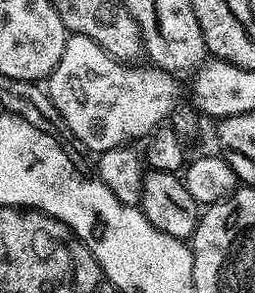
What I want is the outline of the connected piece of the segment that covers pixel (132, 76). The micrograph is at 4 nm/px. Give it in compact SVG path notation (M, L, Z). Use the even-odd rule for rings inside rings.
M78 33L66 36L65 46L63 47L63 59L59 59L59 63L55 67L55 71L49 74L47 78L47 92L53 101L53 106L59 111L59 115L65 121L65 128L69 130L72 140L74 142L82 141L87 148L93 152L93 155L100 155L106 153L111 147L119 147L120 145L128 145L136 142L136 137L148 138L150 134L154 132L164 121L161 121L170 116L173 110L177 108L179 104L179 98L177 98L177 81L176 76L167 74L162 69L156 67L148 67L149 69L137 69L141 67L134 67L132 64L124 61L116 61L111 54L107 51L103 51L103 47L99 47L99 43L95 43L89 37L84 37Z

